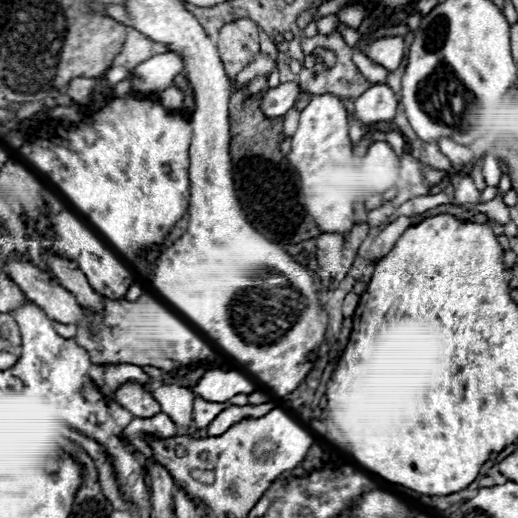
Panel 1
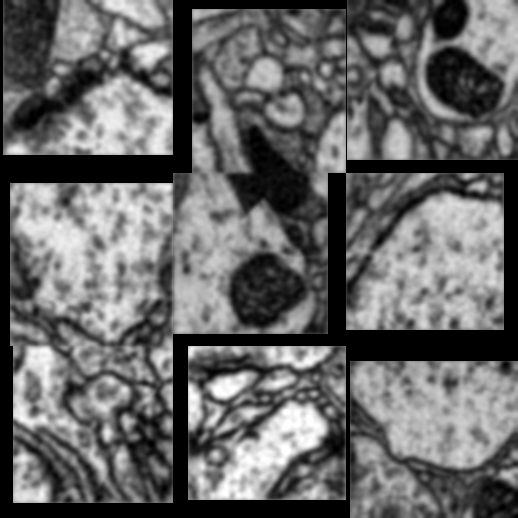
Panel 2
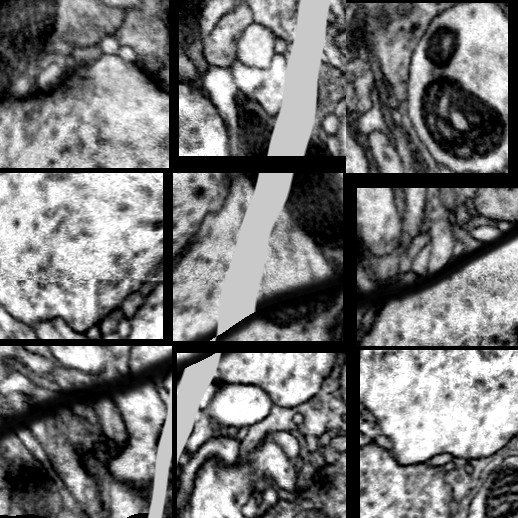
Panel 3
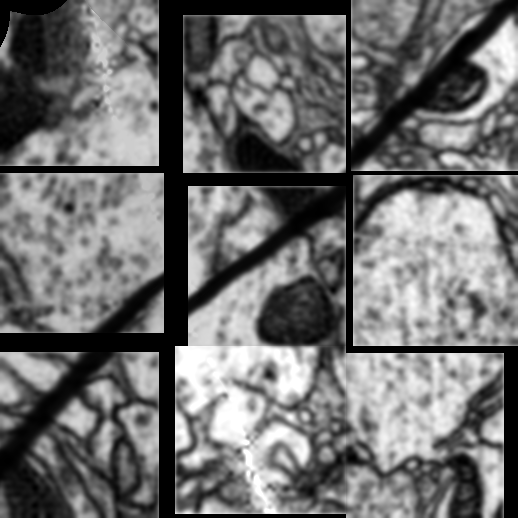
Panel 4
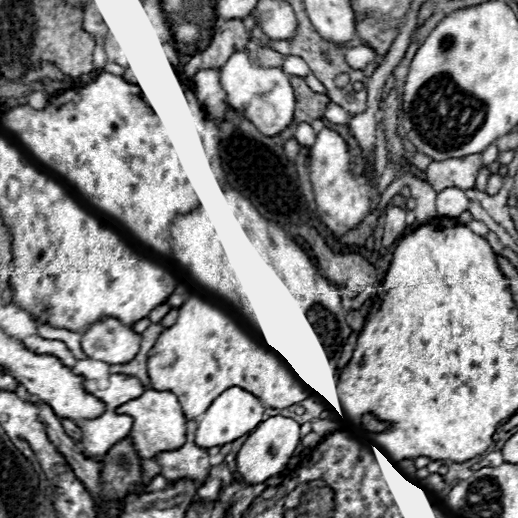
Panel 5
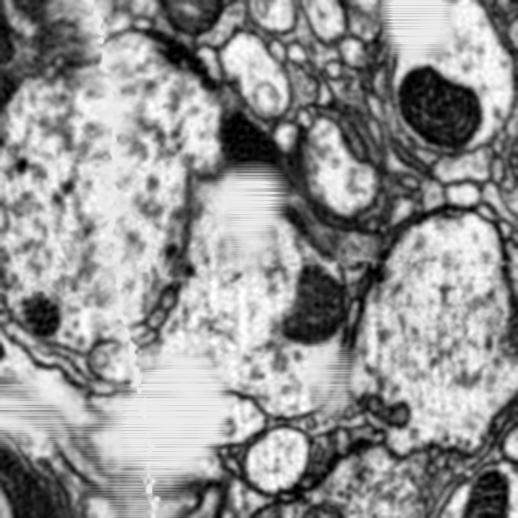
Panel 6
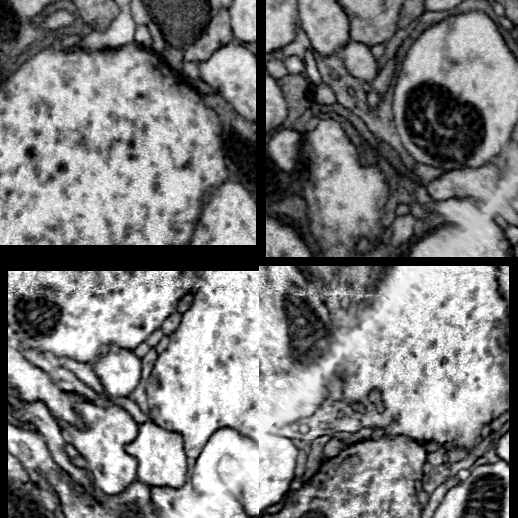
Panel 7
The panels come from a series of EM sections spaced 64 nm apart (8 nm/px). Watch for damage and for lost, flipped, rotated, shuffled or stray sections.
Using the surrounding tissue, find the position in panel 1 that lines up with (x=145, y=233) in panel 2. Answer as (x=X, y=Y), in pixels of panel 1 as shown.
(x=126, y=228)

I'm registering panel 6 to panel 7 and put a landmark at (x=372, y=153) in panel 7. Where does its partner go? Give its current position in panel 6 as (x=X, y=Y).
(x=371, y=147)

